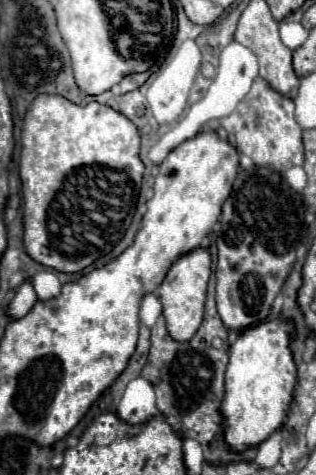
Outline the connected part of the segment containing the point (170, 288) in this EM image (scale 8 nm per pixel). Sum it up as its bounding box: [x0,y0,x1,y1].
[158,249,210,341]

